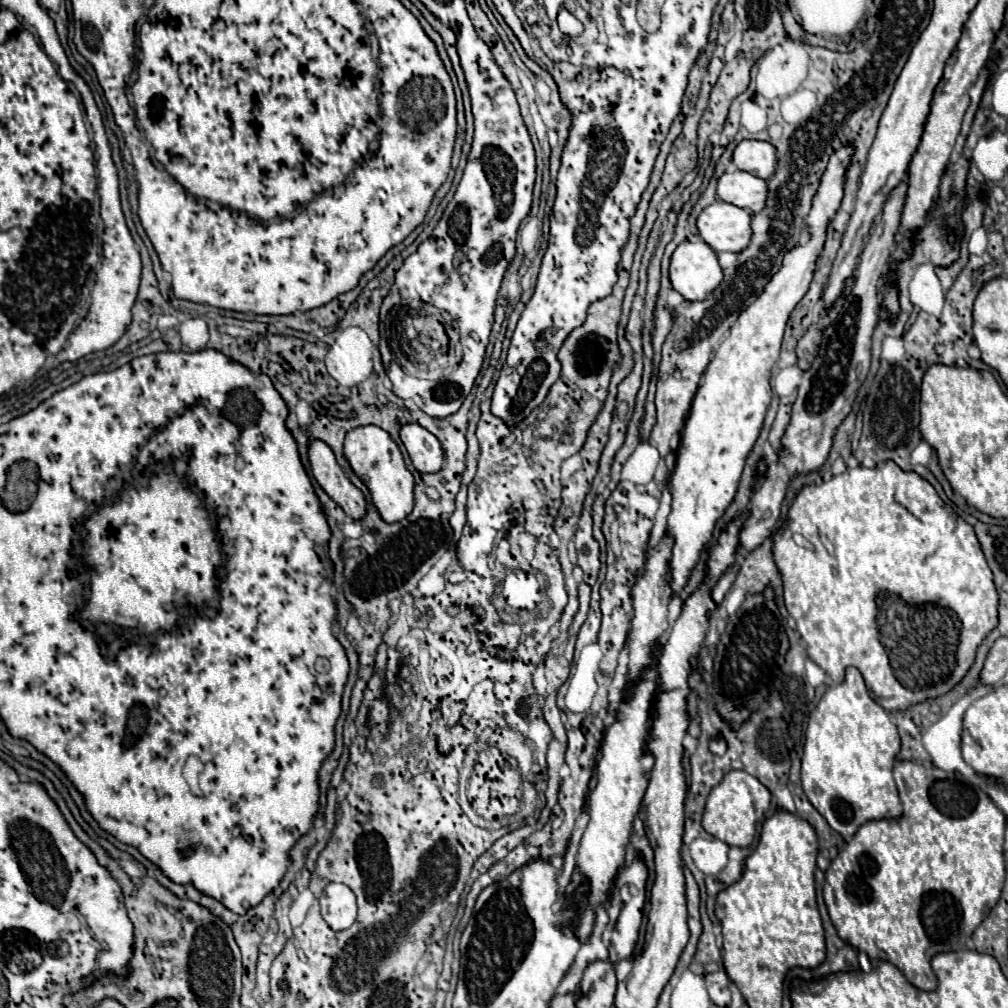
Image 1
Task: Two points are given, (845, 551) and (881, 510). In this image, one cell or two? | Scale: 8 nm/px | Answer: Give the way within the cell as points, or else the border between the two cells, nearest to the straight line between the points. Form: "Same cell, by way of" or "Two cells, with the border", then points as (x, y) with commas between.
Same cell, by way of (871, 537)

